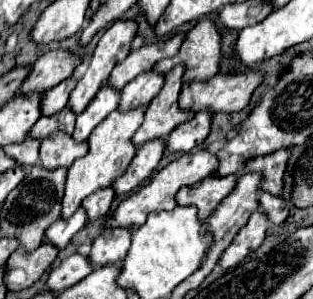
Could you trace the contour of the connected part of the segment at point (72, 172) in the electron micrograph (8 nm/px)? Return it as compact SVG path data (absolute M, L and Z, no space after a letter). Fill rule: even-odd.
M138 107L138 109L130 109L130 111L114 109L102 123L96 125L96 129L88 137L90 151L68 167L66 191L64 191L64 199L62 199L62 217L70 217L74 213L74 209L78 209L78 205L90 193L94 193L106 185L112 185L126 171L132 157L136 155L136 145L132 143L132 135L144 121L144 109L146 107L142 107L142 109Z

